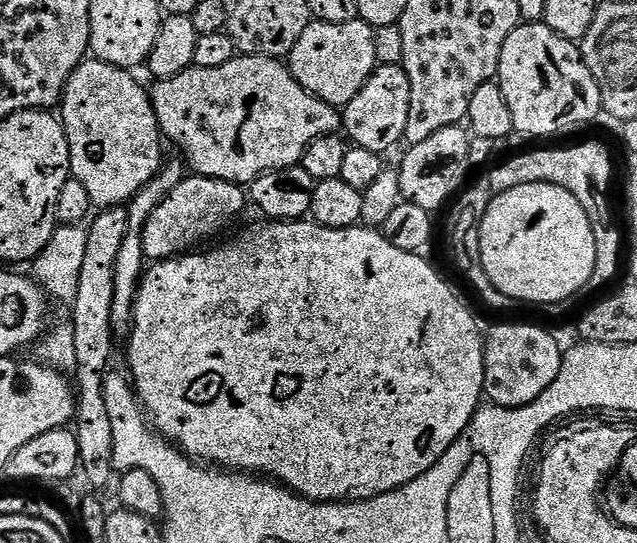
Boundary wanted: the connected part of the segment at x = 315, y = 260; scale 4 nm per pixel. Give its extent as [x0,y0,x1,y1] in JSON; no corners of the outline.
[126,220,484,502]

